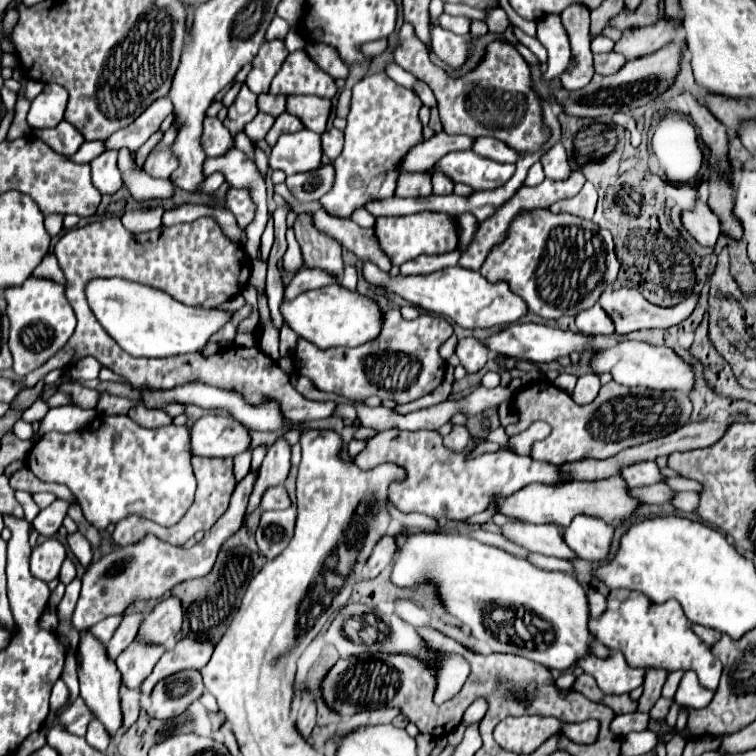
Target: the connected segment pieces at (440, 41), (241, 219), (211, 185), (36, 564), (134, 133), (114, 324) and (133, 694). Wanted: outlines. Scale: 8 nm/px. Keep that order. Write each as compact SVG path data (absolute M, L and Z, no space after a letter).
M440 26L432 28L432 46L436 54L448 62L452 68L460 68L462 62L466 60L468 50L468 38L470 36L456 36Z
M228 188L224 208L234 214L240 228L246 228L256 214L256 204L252 202L248 188Z
M212 174L212 176L208 176L208 178L202 182L200 192L202 192L202 194L212 194L214 190L220 188L222 182L224 182L224 176L222 176L222 174Z
M55 537L48 538L46 542L38 544L34 550L32 550L32 556L30 556L30 572L44 580L44 582L50 582L54 578L58 578L58 572L60 572L60 566L66 558L66 550L64 550L64 544L58 541Z
M164 96L164 98L158 98L156 102L150 104L150 108L140 116L136 118L130 126L126 126L124 130L112 134L108 140L106 140L106 148L128 148L132 152L136 152L156 130L158 126L162 124L162 120L172 112L172 102Z
M96 278L88 284L86 294L94 316L120 348L132 356L144 358L164 358L202 350L208 338L234 316L230 310L186 306L162 290L122 278Z
M122 686L120 688L120 696L122 696L122 714L124 714L124 726L120 728L120 734L130 728L136 718L138 718L138 712L140 712L140 706L138 706L138 700L140 700L140 692L138 690L132 690L128 686Z

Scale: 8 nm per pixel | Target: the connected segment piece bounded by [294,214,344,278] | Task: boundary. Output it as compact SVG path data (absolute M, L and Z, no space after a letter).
M310 214L298 216L294 224L296 240L302 248L302 260L308 268L320 268L332 274L334 278L342 278L344 274L344 262L342 262L342 248L336 244L336 240L320 234L312 226Z

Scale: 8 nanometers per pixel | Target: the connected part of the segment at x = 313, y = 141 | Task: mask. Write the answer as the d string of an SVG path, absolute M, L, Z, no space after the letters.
M304 128L294 134L282 134L272 148L268 164L270 168L282 170L286 176L290 176L316 170L316 166L320 166L320 156L320 136Z

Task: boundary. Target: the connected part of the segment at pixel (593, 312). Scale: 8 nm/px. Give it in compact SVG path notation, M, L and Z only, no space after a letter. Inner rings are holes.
M600 304L580 312L576 316L576 328L584 334L614 334L612 320L604 314Z

